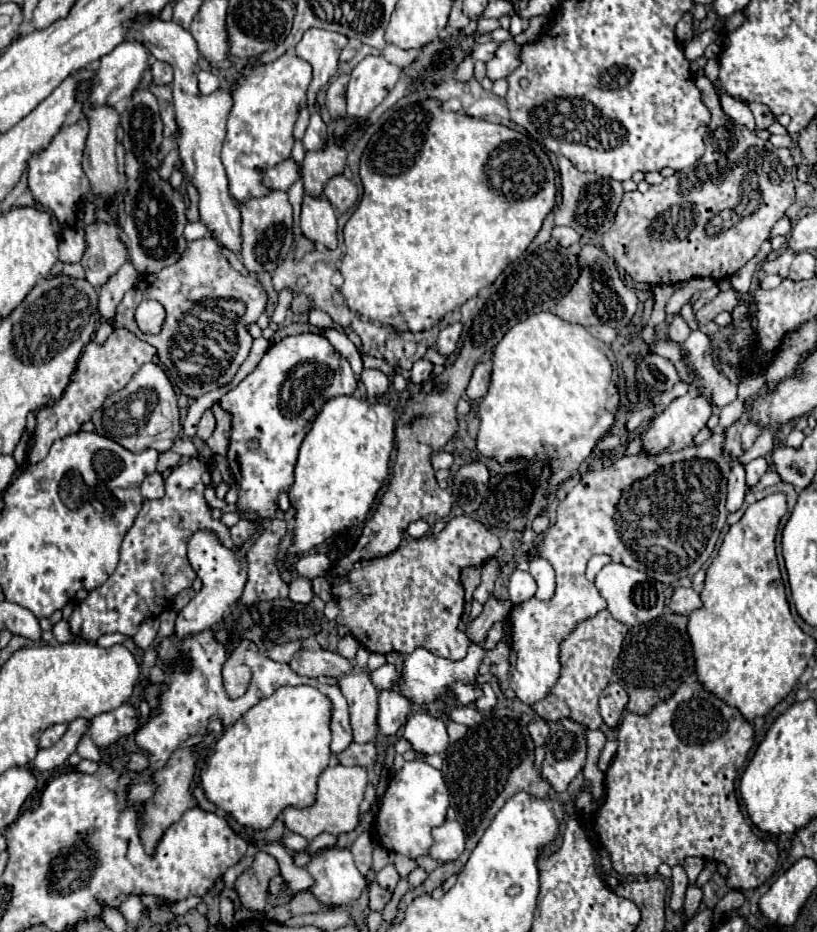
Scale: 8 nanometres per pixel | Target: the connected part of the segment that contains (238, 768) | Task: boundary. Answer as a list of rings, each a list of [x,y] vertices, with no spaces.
[[[313,685],[281,687],[271,697],[261,699],[243,717],[239,717],[235,725],[227,727],[221,739],[215,743],[201,771],[201,785],[207,799],[229,813],[239,825],[251,829],[269,829],[279,813],[283,813],[287,807],[303,809],[313,805],[317,799],[319,775],[327,769],[331,759],[331,713],[333,705],[329,705],[329,697],[325,697]]]

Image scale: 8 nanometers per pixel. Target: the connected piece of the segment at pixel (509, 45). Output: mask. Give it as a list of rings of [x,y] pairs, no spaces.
[[[513,39],[501,43],[495,57],[491,61],[487,61],[487,77],[493,81],[501,79],[501,77],[509,77],[509,73],[513,73],[513,69],[517,69],[517,65],[521,65],[519,51],[521,51],[521,47]]]

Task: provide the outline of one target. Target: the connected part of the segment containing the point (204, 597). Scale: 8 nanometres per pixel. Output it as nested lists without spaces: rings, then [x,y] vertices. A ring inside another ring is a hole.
[[[257,525],[257,533],[247,541],[245,547],[239,549],[239,553],[235,555],[231,549],[227,549],[225,545],[221,545],[216,535],[208,530],[198,530],[189,537],[189,547],[187,547],[187,557],[189,563],[193,567],[193,571],[197,573],[197,577],[203,581],[203,589],[189,601],[189,605],[185,609],[179,611],[177,621],[175,621],[175,635],[185,639],[191,637],[195,633],[201,633],[205,629],[211,629],[213,625],[217,625],[225,613],[231,609],[233,603],[239,601],[245,581],[247,581],[247,565],[245,565],[245,553],[249,549],[249,545],[259,537],[261,527]]]

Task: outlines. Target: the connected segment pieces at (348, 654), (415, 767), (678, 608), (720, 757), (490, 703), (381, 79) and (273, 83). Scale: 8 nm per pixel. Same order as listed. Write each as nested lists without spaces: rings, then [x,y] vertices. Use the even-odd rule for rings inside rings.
[[[348,635],[340,640],[337,652],[346,658],[354,659],[358,645],[358,641],[353,636]]]
[[[405,761],[403,769],[393,775],[381,799],[381,809],[377,815],[377,843],[409,859],[425,855],[431,843],[431,829],[445,823],[447,809],[449,793],[441,771],[425,761]]]
[[[677,587],[675,593],[673,593],[673,599],[671,599],[671,605],[669,609],[673,613],[693,613],[693,609],[701,609],[701,597],[695,589],[685,589],[685,587]]]
[[[685,683],[673,693],[673,697],[669,697],[667,701],[655,705],[649,715],[641,717],[641,715],[635,715],[635,713],[625,713],[619,726],[617,753],[613,757],[611,767],[605,773],[605,799],[603,799],[603,805],[599,807],[599,811],[597,811],[597,819],[593,824],[603,847],[611,855],[613,869],[619,875],[647,875],[647,877],[653,877],[661,863],[667,863],[669,867],[683,865],[685,857],[693,855],[693,857],[703,857],[703,859],[713,861],[713,863],[725,863],[729,867],[729,887],[731,889],[755,889],[755,887],[763,885],[777,869],[779,847],[773,839],[759,839],[757,837],[757,833],[745,821],[745,817],[739,809],[739,803],[737,803],[737,795],[735,795],[737,771],[743,767],[743,763],[747,759],[747,753],[753,747],[753,723],[749,719],[745,719],[743,713],[737,707],[725,705],[725,701],[721,701],[717,695],[709,693],[701,683]]]
[[[483,683],[481,689],[483,689],[483,697],[479,697],[479,699],[475,701],[477,709],[479,709],[479,711],[493,709],[493,707],[495,707],[495,693],[493,693],[493,689],[491,689],[487,683]]]
[[[383,55],[365,57],[351,73],[347,85],[347,115],[367,117],[395,87],[401,67],[389,63]]]
[[[283,53],[271,63],[255,65],[249,75],[237,79],[237,87],[231,93],[233,107],[227,117],[227,137],[223,141],[221,161],[229,177],[229,191],[239,205],[271,193],[261,177],[267,169],[291,155],[295,143],[293,125],[299,111],[307,105],[309,81],[311,65],[293,53]]]

